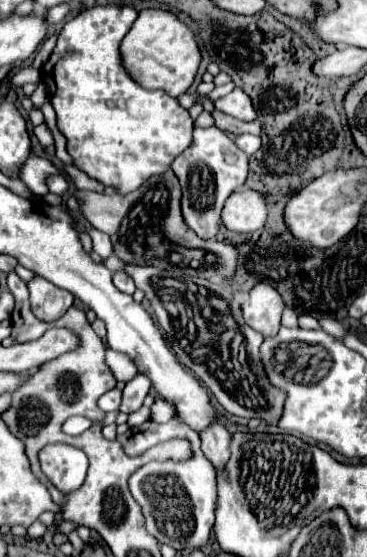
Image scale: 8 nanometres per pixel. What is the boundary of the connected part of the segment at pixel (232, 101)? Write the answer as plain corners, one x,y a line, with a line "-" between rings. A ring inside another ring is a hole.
235,87
229,95
217,99
215,109
223,111
235,119
241,119
241,121
253,121
255,119
253,105
249,103
249,97
239,87

